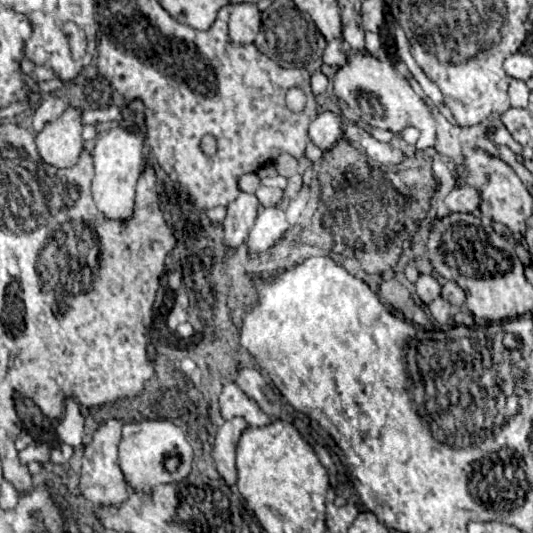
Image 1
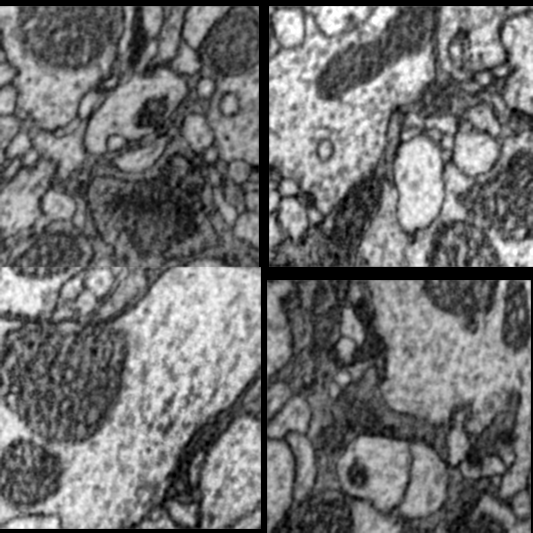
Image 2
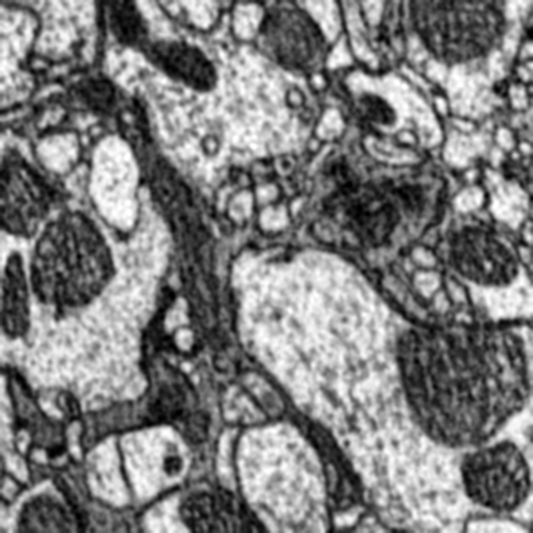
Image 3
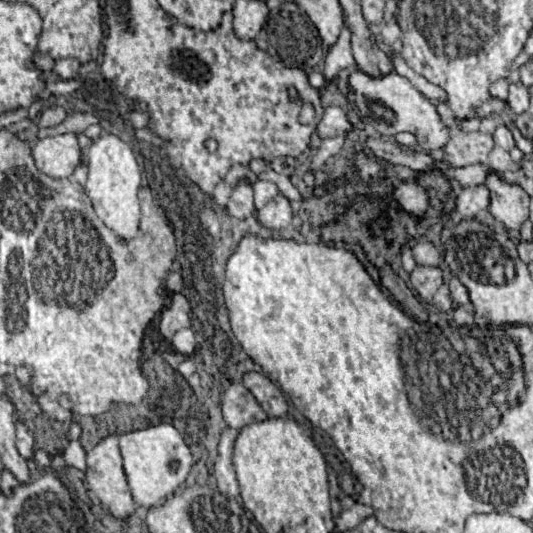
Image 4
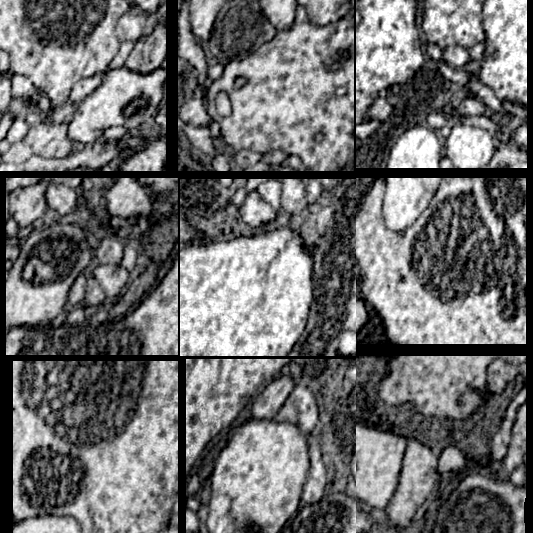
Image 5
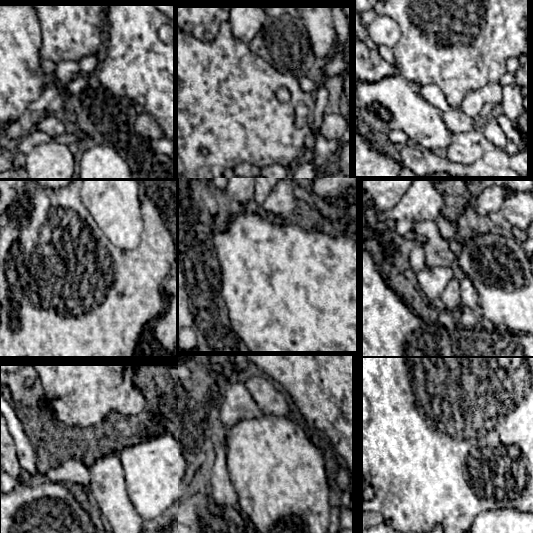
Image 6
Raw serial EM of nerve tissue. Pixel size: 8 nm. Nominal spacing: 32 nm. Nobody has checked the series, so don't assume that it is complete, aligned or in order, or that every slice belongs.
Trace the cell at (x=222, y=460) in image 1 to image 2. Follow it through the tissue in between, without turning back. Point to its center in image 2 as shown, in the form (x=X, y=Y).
(x=304, y=456)

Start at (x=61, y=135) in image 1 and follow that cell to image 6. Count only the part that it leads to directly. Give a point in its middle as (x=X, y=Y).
(x=51, y=165)

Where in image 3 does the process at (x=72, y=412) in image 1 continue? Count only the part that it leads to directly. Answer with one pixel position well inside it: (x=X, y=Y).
(x=74, y=431)

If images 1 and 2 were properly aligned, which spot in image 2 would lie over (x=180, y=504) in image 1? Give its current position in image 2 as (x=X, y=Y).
(x=349, y=517)

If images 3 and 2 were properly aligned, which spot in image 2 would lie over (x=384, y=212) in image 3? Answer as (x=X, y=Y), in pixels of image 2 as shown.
(x=140, y=218)

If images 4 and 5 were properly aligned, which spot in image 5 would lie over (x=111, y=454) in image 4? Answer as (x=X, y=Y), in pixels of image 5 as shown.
(x=414, y=454)

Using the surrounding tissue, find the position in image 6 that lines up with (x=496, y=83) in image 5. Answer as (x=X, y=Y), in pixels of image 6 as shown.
(x=25, y=100)

